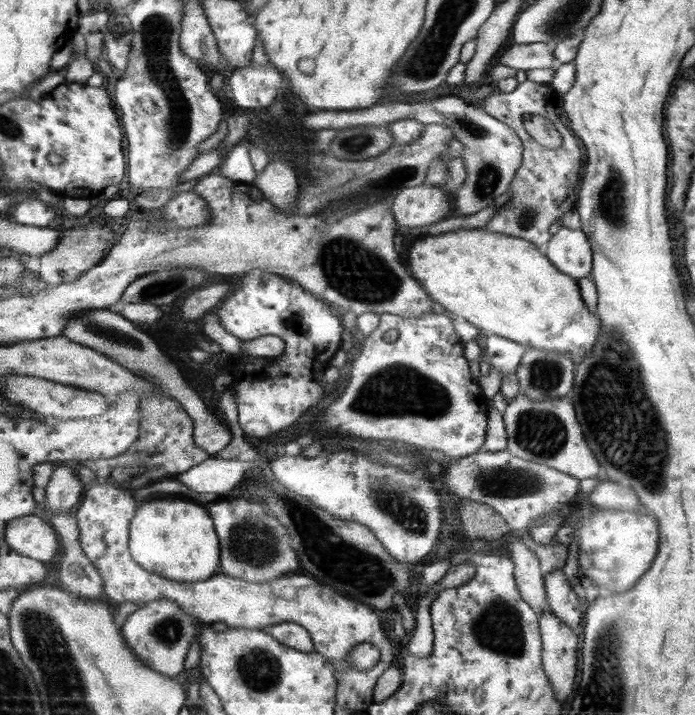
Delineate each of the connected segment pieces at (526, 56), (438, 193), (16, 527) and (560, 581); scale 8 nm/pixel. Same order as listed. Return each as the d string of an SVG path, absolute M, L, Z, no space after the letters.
M546 43L514 44L500 56L500 64L516 70L551 69L556 64Z
M422 184L399 189L390 204L397 224L396 234L403 234L411 228L422 228L443 220L450 212L452 200L440 186Z
M38 513L9 520L4 540L18 554L43 563L50 562L58 552L56 532Z
M562 569L543 574L543 579L550 610L576 634L580 634L580 630L576 631L576 628L584 618L586 603L574 593Z

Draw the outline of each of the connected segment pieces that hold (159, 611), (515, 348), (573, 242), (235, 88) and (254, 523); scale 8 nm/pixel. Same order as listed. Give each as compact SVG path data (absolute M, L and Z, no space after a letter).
M160 598L130 613L127 621L121 626L121 633L127 647L135 652L141 663L176 680L183 671L190 644L197 640L199 628L201 628L201 623L188 613L182 612L178 604L174 604L172 600Z
M488 336L486 349L482 349L481 358L488 359L486 362L490 364L490 368L494 366L504 376L514 374L517 371L524 351L524 345L510 342L507 338Z
M561 227L548 241L545 255L562 274L575 279L591 274L593 252L581 230Z
M248 64L228 73L226 83L232 88L234 104L240 108L266 108L278 96L282 74L274 64Z
M226 500L226 502L218 502L218 504L212 504L212 506L206 506L206 508L210 508L208 512L210 512L210 516L213 520L214 530L216 532L217 538L219 539L219 547L220 547L220 564L222 568L222 572L228 576L232 576L234 578L245 580L246 582L251 583L266 583L271 580L276 580L278 577L289 576L288 572L294 572L294 570L298 570L301 564L299 563L299 558L297 552L292 550L290 546L290 539L288 537L288 532L286 532L286 528L280 524L280 521L270 514L263 505L261 504L251 504L246 500Z

